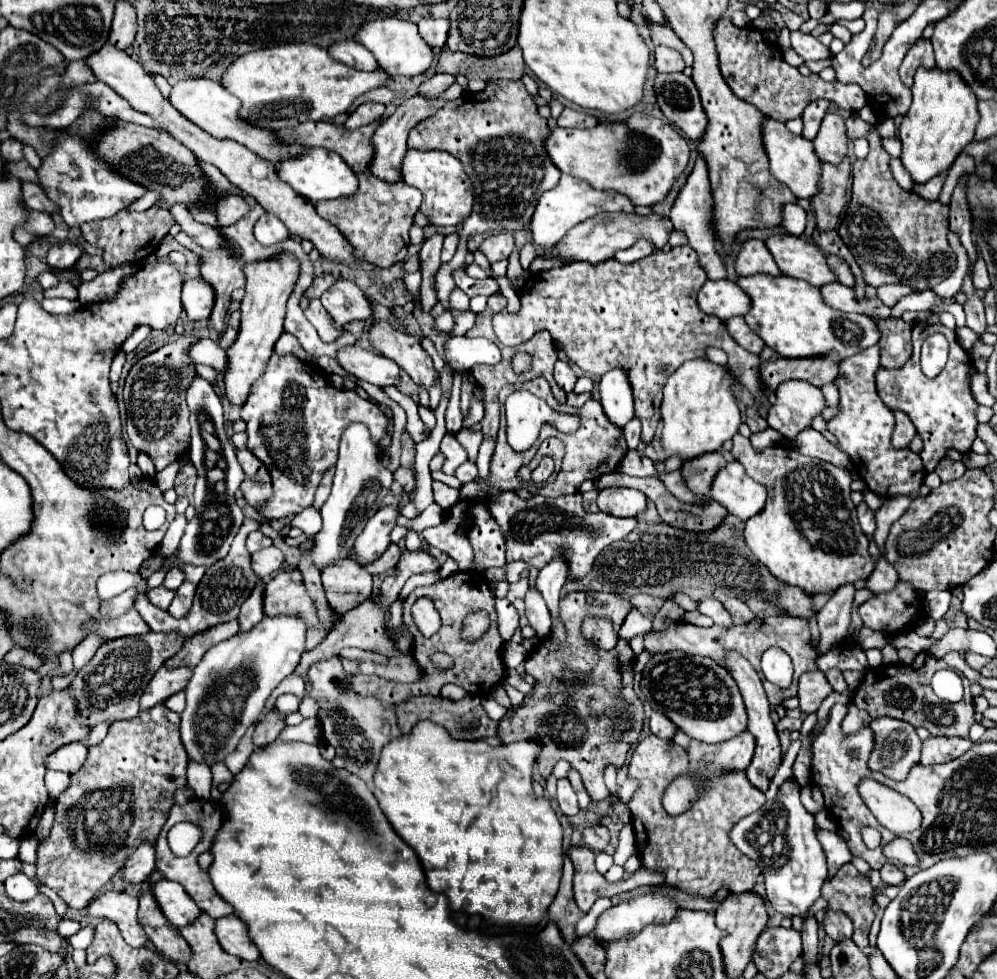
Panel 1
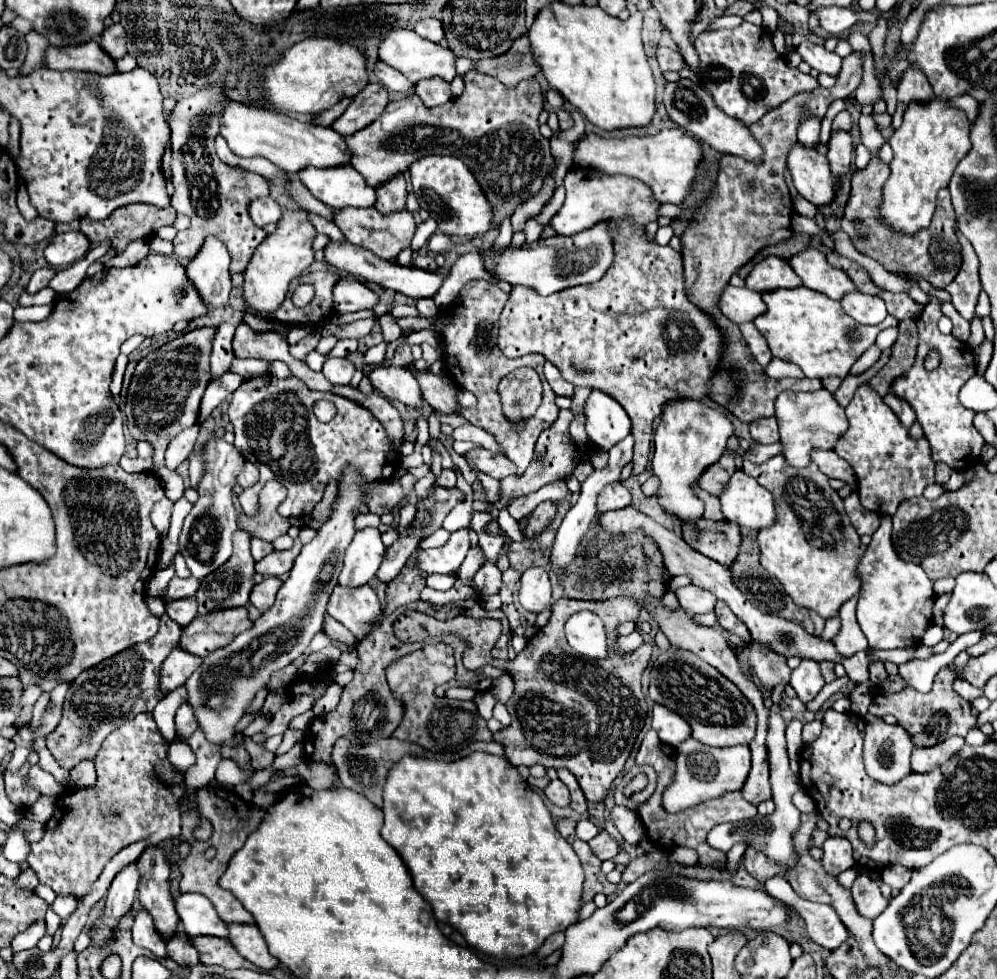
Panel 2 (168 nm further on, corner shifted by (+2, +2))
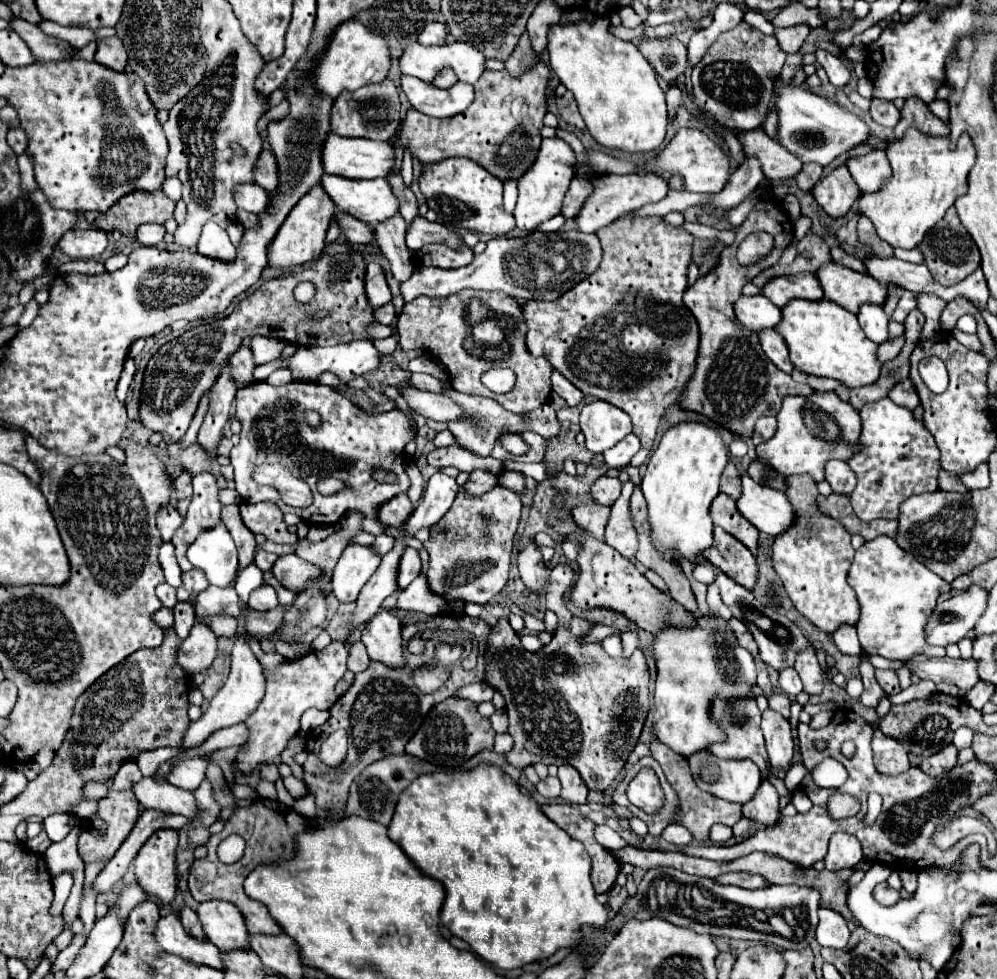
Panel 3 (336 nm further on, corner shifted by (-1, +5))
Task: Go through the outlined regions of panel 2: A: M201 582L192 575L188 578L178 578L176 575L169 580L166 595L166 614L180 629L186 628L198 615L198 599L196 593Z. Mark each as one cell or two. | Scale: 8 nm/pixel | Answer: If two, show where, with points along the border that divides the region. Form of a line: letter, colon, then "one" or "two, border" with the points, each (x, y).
A: two, border (195, 597), (180, 599), (166, 601)

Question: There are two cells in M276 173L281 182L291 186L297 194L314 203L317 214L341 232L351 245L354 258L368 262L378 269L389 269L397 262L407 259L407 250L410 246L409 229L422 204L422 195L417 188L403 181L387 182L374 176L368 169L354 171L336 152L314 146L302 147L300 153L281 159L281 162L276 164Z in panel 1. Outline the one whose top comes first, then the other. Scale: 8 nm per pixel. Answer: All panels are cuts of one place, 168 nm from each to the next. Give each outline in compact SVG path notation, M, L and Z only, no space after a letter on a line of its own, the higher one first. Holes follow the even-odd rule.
M302 147L300 153L281 159L281 162L276 164L276 173L281 182L291 186L297 194L312 203L351 195L358 188L356 171L350 168L339 154L322 147Z
M371 170L356 171L358 188L351 195L345 195L332 200L324 200L314 203L317 214L335 226L336 230L341 232L352 247L354 258L368 262L369 265L378 269L389 269L397 262L403 262L407 259L407 250L410 246L409 229L413 225L413 217L418 213L422 204L422 195L420 190L409 186L406 182L387 182L382 178L377 178L371 173Z

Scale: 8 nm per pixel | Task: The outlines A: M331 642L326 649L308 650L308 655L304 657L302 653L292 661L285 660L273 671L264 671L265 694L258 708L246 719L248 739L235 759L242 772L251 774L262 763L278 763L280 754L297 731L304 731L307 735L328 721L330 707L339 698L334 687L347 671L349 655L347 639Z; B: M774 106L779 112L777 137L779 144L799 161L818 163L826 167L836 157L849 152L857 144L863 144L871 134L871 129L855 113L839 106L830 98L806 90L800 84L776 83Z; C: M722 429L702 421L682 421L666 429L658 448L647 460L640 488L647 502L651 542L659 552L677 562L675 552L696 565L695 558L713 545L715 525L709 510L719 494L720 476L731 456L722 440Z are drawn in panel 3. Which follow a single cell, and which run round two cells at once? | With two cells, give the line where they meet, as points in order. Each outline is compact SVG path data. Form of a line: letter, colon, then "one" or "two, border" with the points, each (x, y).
A: two, border (328, 710), (315, 707), (308, 708), (299, 719), (301, 730)
B: one
C: one

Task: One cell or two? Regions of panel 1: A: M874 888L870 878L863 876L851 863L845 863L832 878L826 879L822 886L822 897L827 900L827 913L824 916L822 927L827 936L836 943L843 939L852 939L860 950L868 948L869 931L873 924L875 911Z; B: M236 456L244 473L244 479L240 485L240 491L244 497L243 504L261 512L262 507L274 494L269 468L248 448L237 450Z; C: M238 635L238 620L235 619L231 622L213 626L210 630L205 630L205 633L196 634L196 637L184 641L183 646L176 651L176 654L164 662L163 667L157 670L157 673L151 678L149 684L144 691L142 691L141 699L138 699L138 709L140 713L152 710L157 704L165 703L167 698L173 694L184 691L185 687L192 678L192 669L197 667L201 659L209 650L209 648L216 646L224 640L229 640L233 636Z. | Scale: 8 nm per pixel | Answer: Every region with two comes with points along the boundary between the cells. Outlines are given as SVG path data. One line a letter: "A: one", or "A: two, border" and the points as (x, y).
A: two, border (827, 909), (840, 910), (852, 920), (853, 931), (850, 936), (851, 938)
B: one
C: two, border (163, 667), (171, 669), (183, 666), (191, 669)

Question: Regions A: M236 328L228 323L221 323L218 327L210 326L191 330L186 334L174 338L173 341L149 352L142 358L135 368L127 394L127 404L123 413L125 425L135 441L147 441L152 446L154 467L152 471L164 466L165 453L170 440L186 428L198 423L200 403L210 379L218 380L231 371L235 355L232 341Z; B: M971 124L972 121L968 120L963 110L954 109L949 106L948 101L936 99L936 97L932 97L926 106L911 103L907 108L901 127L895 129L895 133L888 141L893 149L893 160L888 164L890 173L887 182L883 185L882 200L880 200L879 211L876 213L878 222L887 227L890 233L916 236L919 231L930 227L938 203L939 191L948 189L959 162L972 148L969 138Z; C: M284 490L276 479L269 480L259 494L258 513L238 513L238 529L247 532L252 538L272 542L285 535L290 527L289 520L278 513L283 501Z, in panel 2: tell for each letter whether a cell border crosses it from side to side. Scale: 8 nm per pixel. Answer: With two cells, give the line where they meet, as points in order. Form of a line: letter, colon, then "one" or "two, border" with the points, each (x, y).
A: two, border (217, 327), (209, 357), (210, 378)
B: one
C: one

